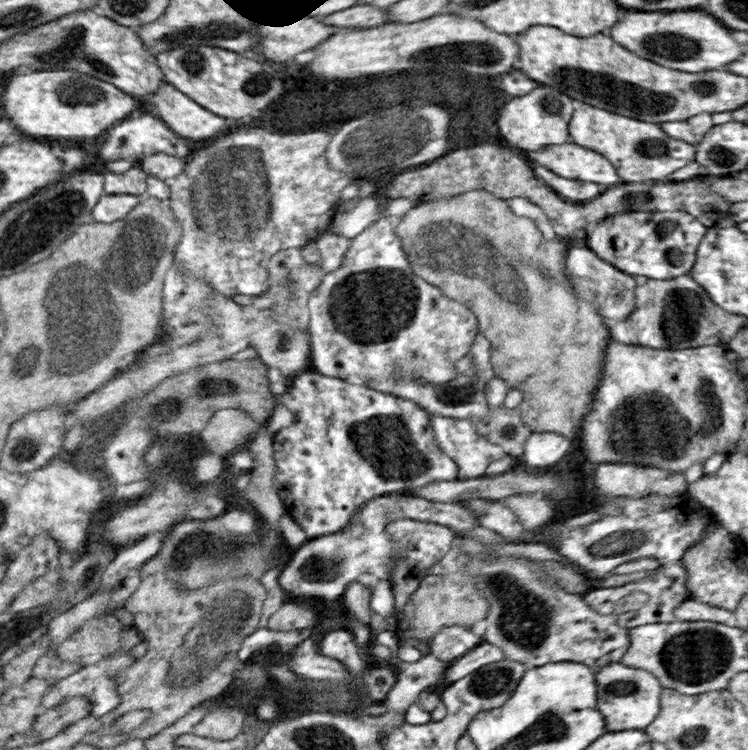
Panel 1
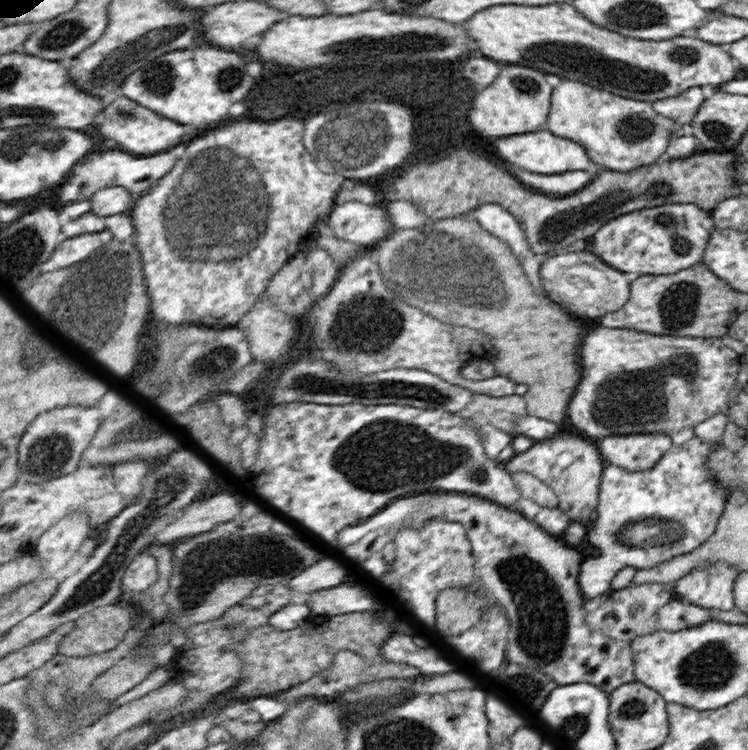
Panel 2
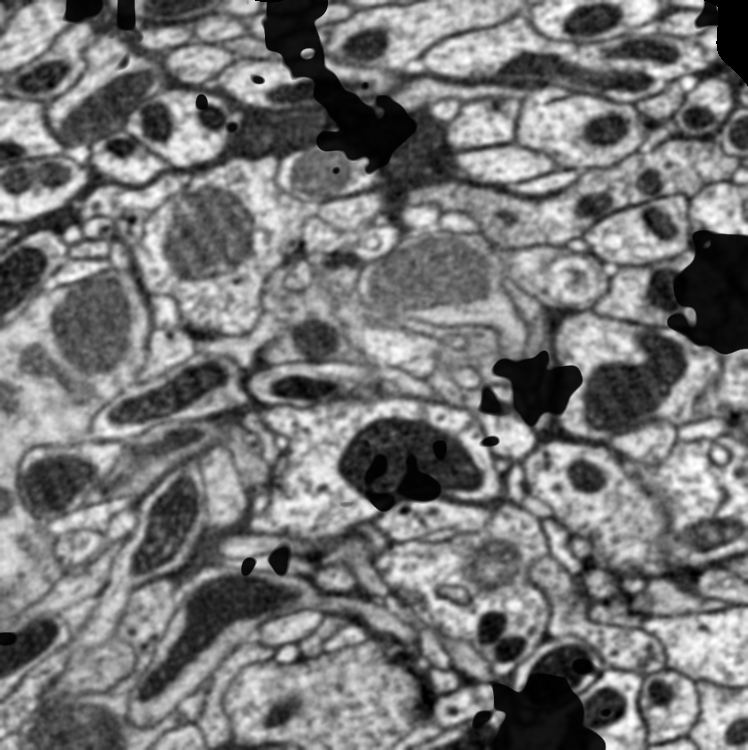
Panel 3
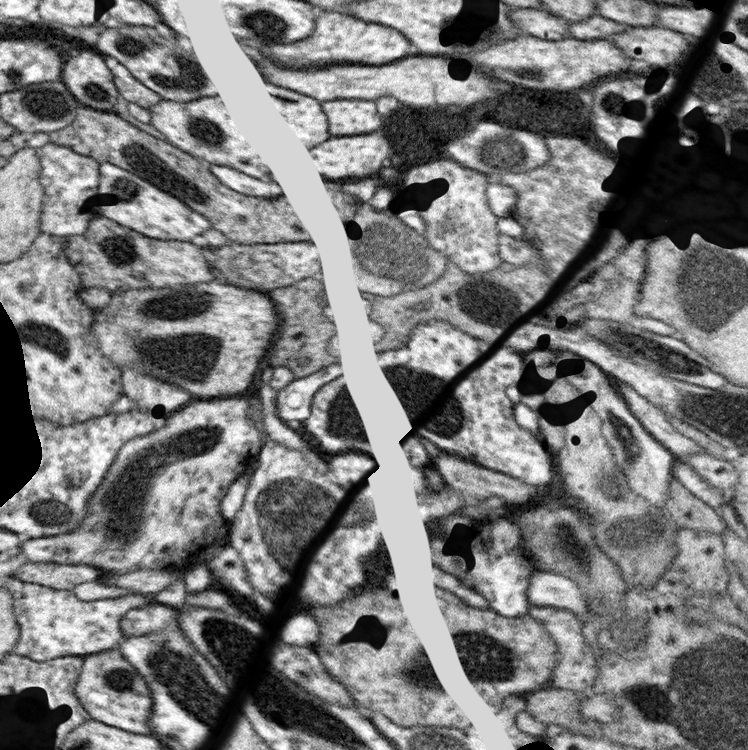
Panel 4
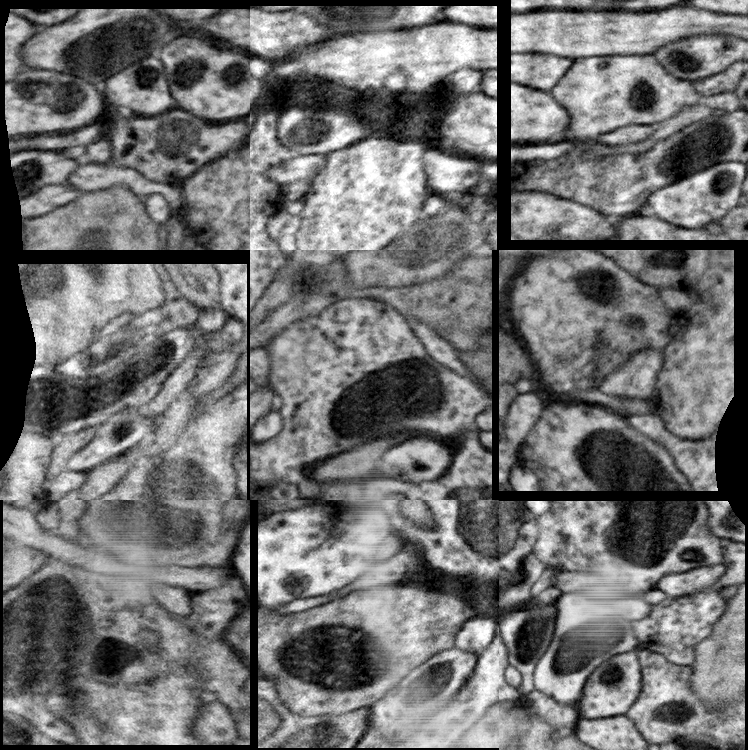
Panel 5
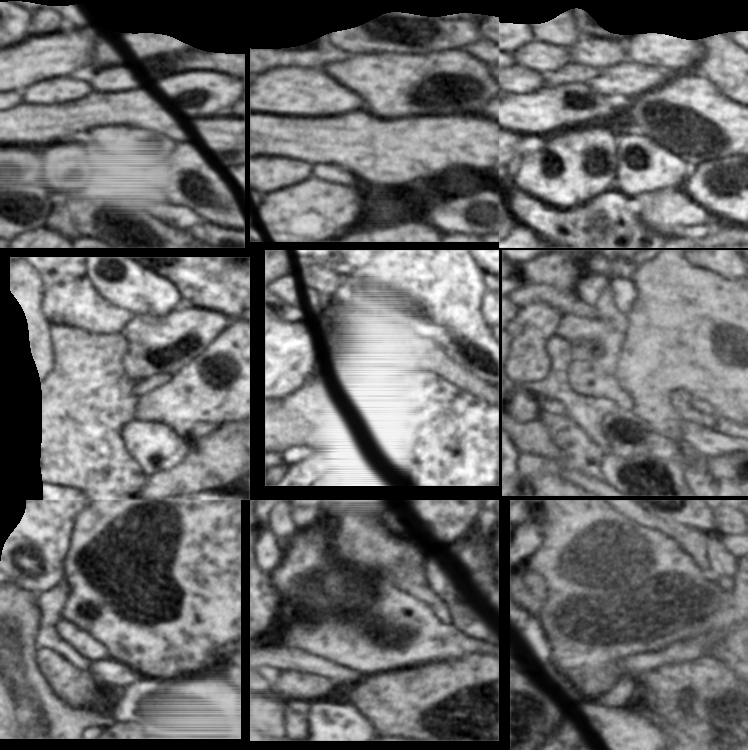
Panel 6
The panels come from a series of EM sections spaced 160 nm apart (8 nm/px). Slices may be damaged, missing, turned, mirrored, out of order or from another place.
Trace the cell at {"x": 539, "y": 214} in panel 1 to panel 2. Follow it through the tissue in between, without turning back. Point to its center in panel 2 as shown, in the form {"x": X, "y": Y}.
{"x": 492, "y": 219}

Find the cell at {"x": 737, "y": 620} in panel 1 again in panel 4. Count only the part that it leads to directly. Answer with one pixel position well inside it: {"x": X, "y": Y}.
{"x": 161, "y": 497}

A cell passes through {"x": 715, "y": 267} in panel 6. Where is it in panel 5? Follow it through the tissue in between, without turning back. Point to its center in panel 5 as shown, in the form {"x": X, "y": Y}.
{"x": 97, "y": 176}

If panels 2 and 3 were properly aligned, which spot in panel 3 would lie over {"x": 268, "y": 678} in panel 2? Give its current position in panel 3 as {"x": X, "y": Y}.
{"x": 266, "y": 728}

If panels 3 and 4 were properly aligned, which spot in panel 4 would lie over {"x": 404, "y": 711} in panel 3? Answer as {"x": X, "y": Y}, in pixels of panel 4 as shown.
{"x": 357, "y": 668}

